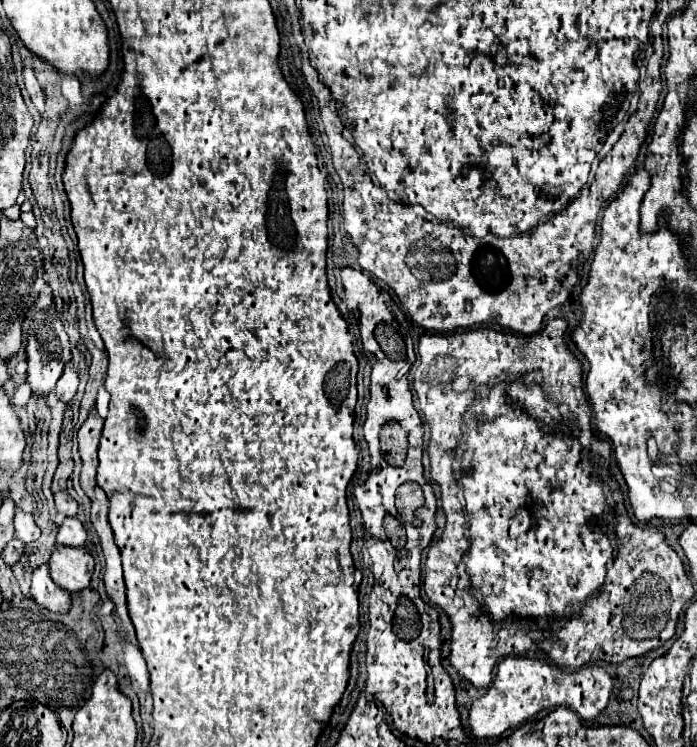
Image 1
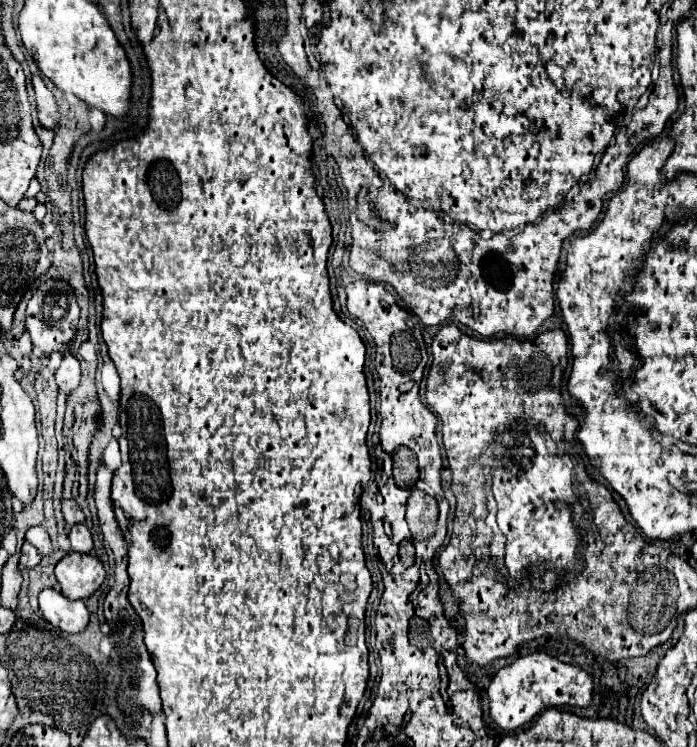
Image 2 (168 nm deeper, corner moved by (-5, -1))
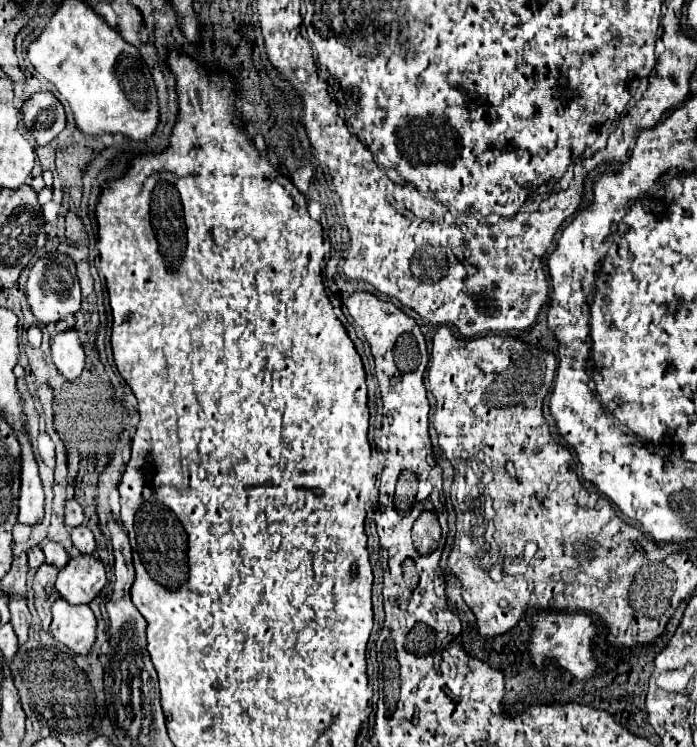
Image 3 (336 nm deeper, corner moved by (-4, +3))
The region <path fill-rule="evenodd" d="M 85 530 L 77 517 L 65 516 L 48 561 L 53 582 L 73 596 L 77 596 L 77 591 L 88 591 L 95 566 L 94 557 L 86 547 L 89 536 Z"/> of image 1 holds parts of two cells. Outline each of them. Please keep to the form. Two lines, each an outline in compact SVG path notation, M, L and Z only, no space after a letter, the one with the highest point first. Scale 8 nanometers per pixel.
M67 517L58 527L56 544L67 547L86 547L87 539L86 529L77 517Z
M56 544L48 561L53 582L73 596L77 591L87 592L95 566L87 547L67 547Z

